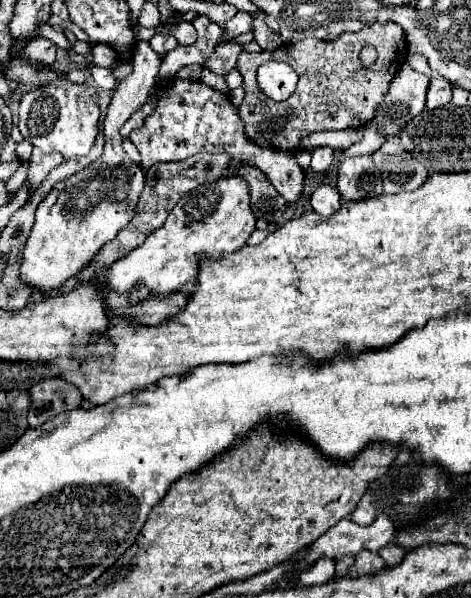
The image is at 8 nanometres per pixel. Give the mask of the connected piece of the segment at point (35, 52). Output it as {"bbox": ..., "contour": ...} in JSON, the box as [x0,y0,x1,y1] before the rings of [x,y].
{"bbox":[22,37,56,67],"contour":[[[34,37],[28,41],[22,53],[34,67],[49,67],[56,59],[56,45],[44,37]]]}

